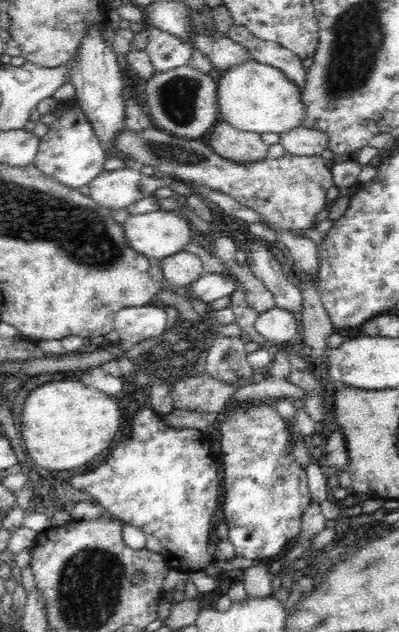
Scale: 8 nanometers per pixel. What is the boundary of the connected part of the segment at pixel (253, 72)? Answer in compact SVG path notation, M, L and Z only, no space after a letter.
M249 60L217 76L218 121L226 121L239 131L285 133L302 126L302 90L276 67Z

